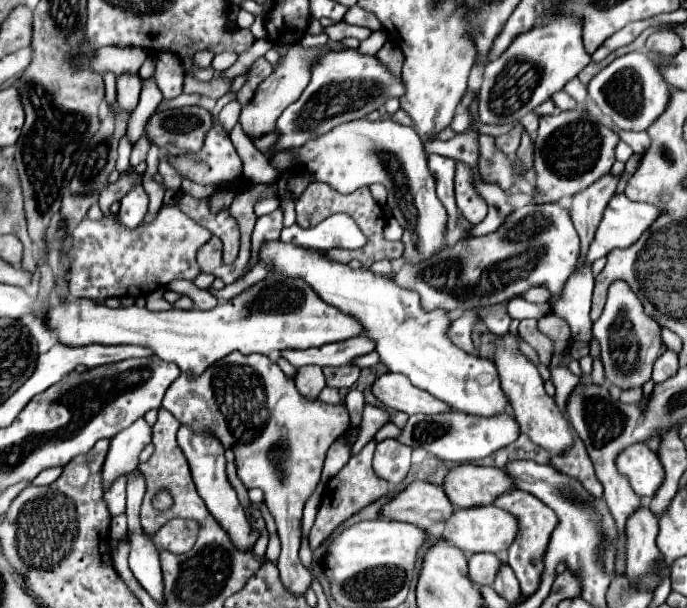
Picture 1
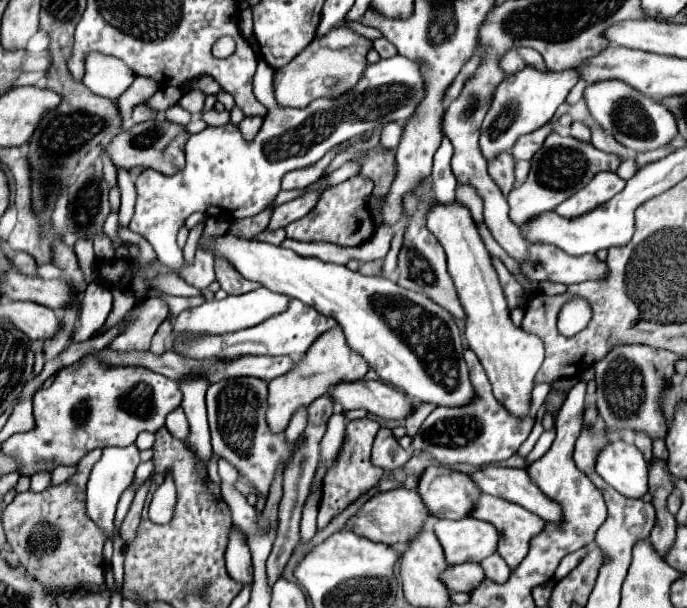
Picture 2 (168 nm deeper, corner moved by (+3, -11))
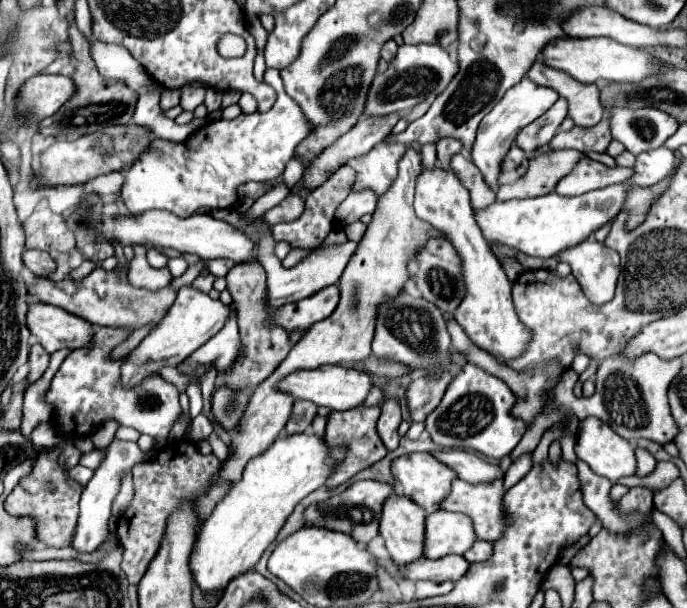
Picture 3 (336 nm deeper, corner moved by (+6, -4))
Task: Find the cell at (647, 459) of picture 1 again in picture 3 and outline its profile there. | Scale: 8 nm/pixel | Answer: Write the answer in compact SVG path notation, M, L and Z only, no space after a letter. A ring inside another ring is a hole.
M588 417L588 419L580 421L578 441L576 441L576 455L578 455L578 459L586 461L596 475L606 477L612 483L616 483L622 477L636 475L636 455L634 455L632 443L626 441L624 437L616 435L608 425L604 425L596 417Z

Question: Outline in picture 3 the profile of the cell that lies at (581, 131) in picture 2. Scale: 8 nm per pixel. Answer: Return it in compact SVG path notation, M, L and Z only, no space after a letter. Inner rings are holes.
M608 119L602 121L602 127L572 127L570 131L560 131L552 139L552 149L580 149L580 151L606 151L612 141Z

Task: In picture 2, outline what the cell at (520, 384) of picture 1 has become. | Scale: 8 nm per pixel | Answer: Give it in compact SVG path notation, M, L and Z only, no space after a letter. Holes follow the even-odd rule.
M453 200L451 204L439 204L433 202L433 206L427 212L427 228L435 234L435 238L439 240L439 244L445 248L447 254L447 270L449 276L453 278L453 284L457 288L457 296L461 300L461 306L465 310L465 338L469 342L469 348L477 354L477 358L481 360L491 384L493 384L493 394L495 398L513 414L513 416L525 416L529 412L529 402L531 402L531 390L533 390L533 378L537 374L537 370L543 364L543 340L539 340L539 336L523 332L523 328L515 326L511 322L509 316L509 308L507 308L507 300L505 300L505 292L499 284L497 272L491 264L491 254L485 248L485 242L477 230L477 224L469 212L467 206L459 204L457 200Z

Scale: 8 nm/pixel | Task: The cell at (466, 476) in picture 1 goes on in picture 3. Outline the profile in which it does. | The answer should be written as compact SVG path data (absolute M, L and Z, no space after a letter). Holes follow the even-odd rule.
M430 453L402 455L392 463L396 479L396 491L416 501L426 513L440 509L444 497L448 497L456 471L436 461Z

